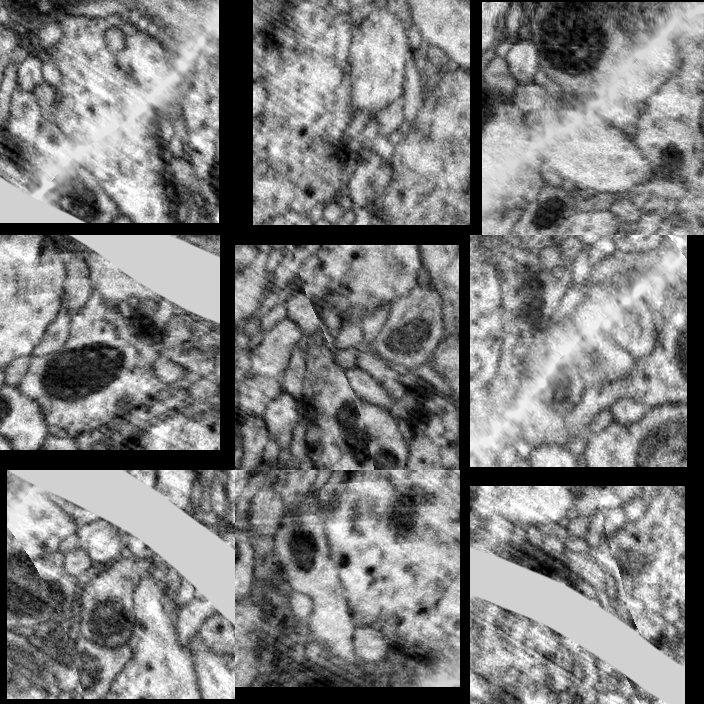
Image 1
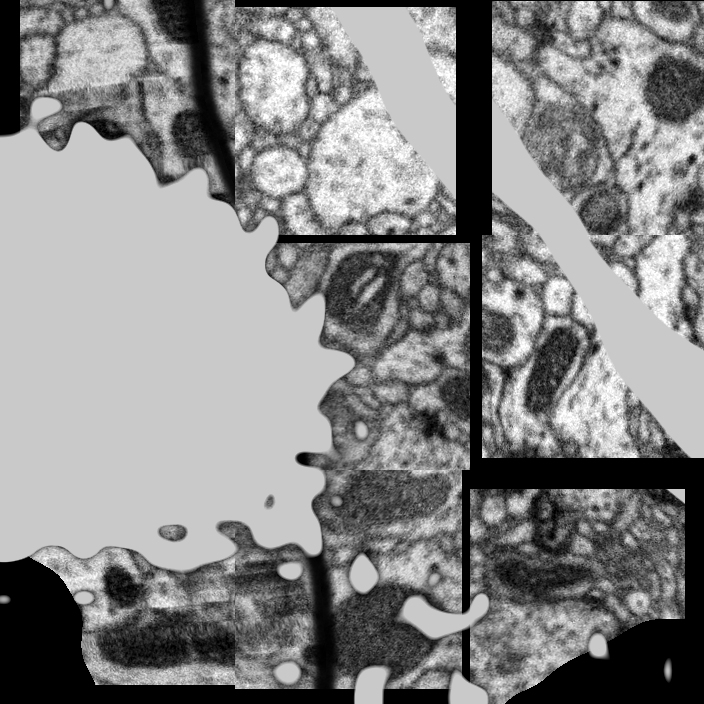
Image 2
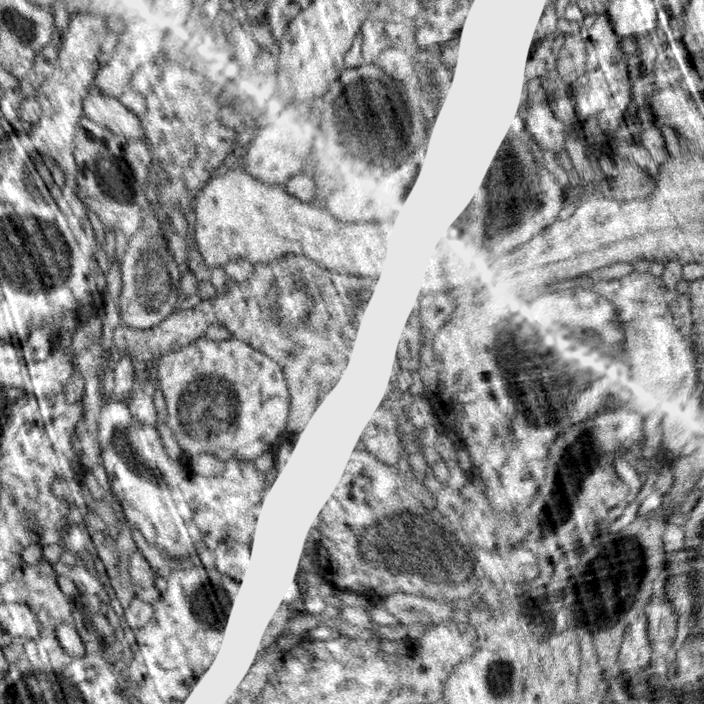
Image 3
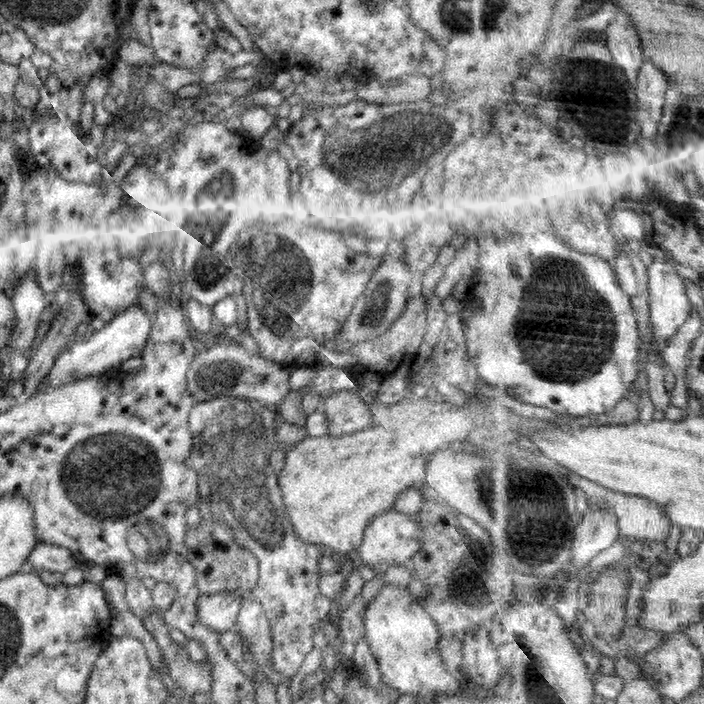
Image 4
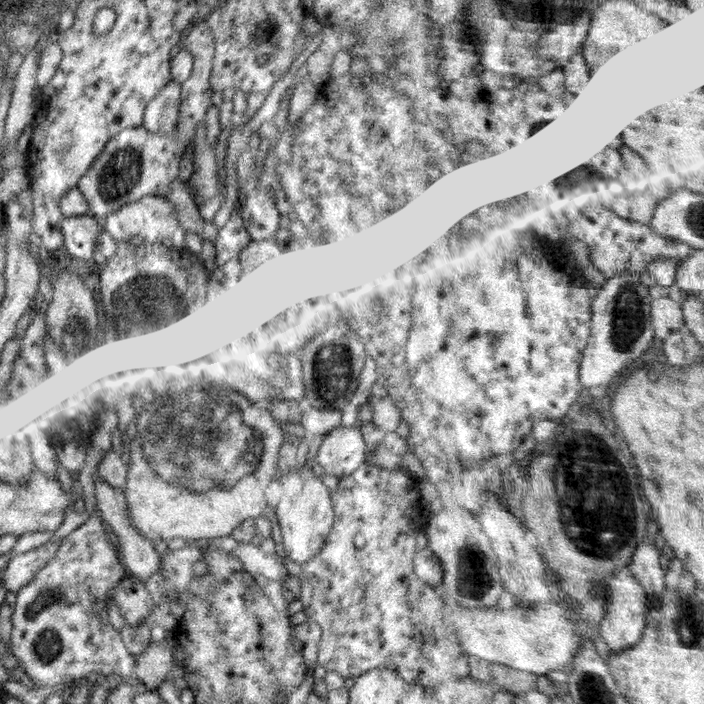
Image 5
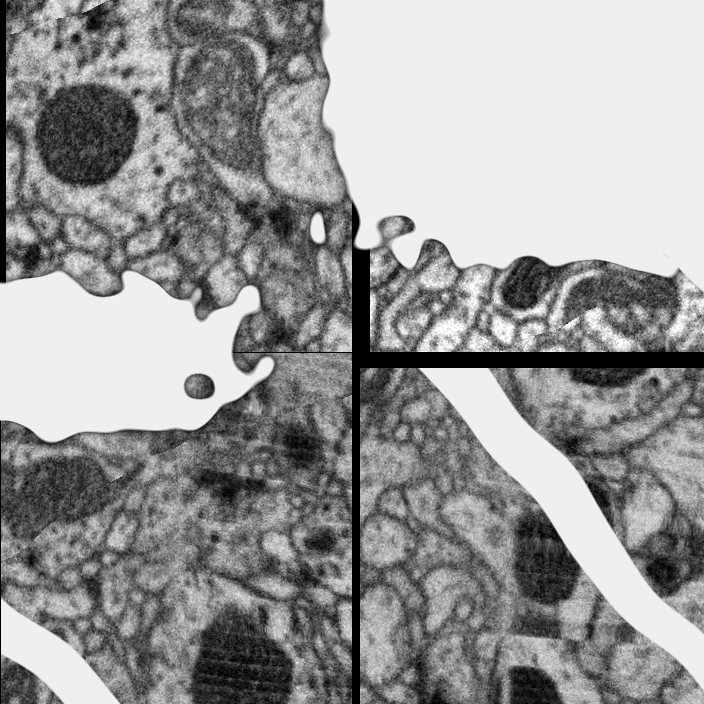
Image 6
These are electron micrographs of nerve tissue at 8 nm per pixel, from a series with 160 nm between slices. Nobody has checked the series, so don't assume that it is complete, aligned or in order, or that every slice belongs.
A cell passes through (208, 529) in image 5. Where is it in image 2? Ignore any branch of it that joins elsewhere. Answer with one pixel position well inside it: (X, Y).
(377, 155)

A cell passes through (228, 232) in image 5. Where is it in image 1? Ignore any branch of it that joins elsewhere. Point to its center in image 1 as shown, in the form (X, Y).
(646, 235)

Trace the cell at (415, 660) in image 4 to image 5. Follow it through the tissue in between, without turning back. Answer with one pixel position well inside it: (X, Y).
(306, 512)

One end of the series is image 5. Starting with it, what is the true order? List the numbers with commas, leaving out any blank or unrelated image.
5, 1, 2, 6, 4, 3

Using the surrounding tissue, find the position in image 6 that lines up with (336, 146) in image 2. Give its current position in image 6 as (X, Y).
(330, 168)

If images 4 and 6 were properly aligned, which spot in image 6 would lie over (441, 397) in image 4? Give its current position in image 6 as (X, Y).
(449, 432)

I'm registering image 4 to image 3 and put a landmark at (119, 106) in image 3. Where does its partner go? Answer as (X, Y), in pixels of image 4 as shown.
(246, 600)

